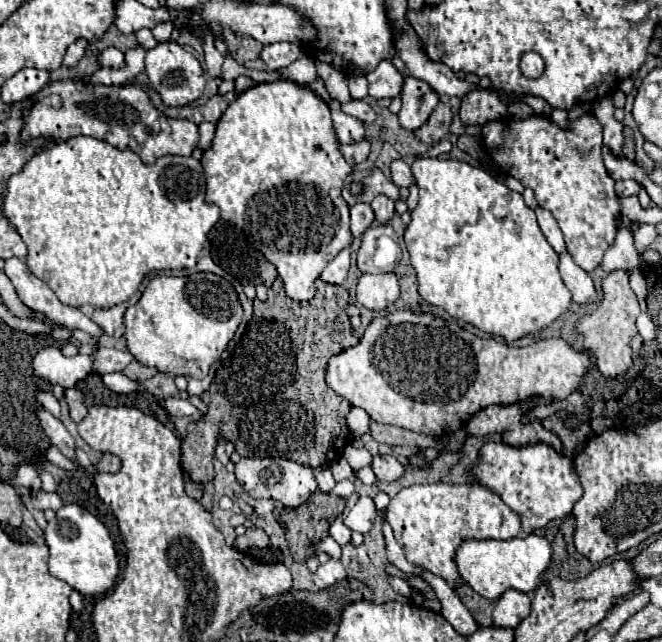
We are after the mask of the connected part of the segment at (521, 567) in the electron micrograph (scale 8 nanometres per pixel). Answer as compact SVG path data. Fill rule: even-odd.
M537 534L517 536L511 540L463 540L455 554L457 570L465 584L489 600L497 600L505 590L515 588L533 592L551 562L551 544Z

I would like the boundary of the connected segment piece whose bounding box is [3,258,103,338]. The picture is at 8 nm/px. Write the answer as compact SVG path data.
M19 258L5 260L3 272L15 286L21 302L27 304L31 310L43 312L47 318L51 318L67 328L79 328L79 330L91 334L93 338L99 338L103 334L101 328L93 320L89 320L79 308L61 304L57 294L43 280L33 276L31 270L27 270L25 260L19 260Z

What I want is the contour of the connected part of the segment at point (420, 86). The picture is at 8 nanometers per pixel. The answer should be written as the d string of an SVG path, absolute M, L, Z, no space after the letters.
M407 76L401 90L403 106L399 110L399 124L407 130L417 130L429 118L429 114L439 104L439 96L425 86L425 82Z

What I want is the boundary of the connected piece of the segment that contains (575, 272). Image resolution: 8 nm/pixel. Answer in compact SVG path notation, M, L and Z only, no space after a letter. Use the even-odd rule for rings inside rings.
M567 252L559 254L559 274L561 274L565 286L571 290L573 302L577 302L577 304L595 302L597 292L595 292L591 276L583 268L579 268Z

